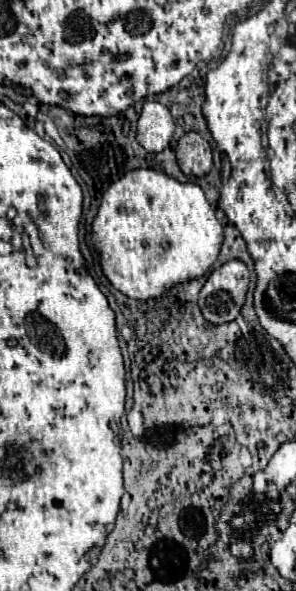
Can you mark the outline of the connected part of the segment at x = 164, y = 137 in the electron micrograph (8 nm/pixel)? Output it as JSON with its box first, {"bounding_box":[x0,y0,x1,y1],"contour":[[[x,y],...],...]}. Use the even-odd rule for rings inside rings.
{"bounding_box":[136,101,174,153],"contour":[[[146,101],[138,119],[136,139],[142,147],[150,147],[152,153],[158,153],[170,145],[174,133],[174,119],[168,107],[158,101]]]}

